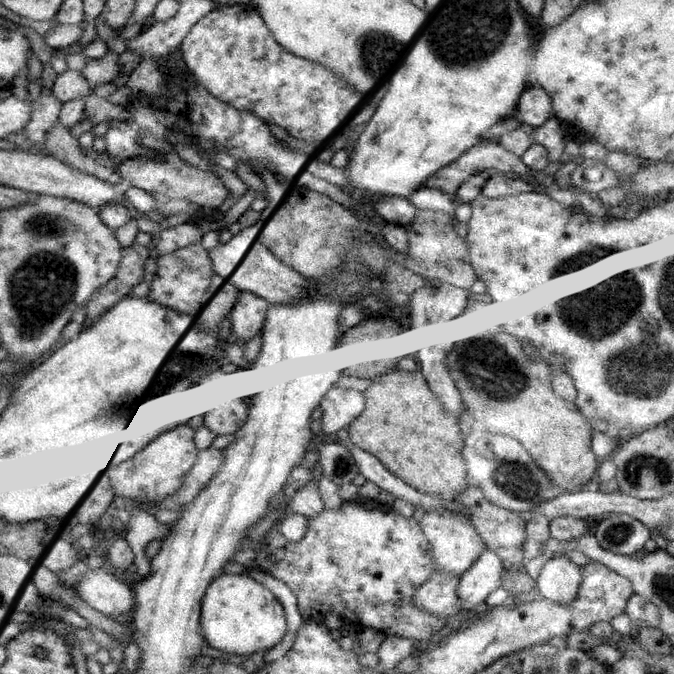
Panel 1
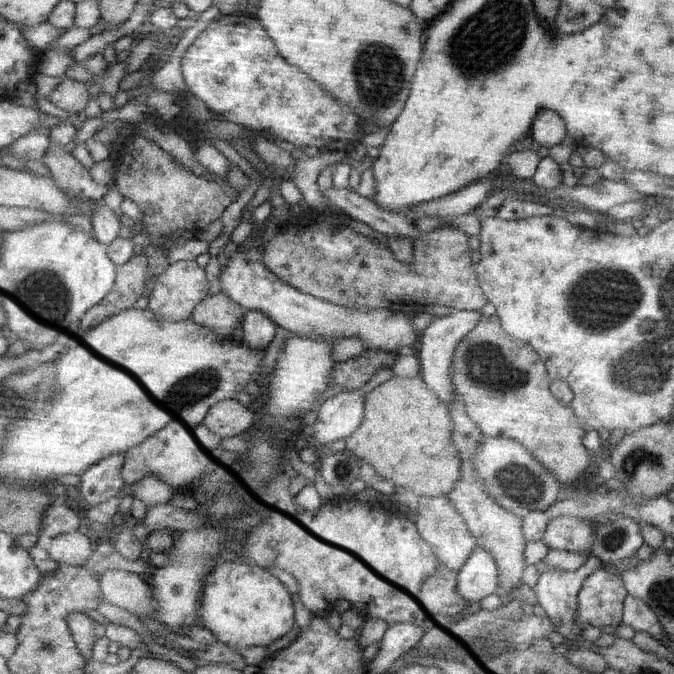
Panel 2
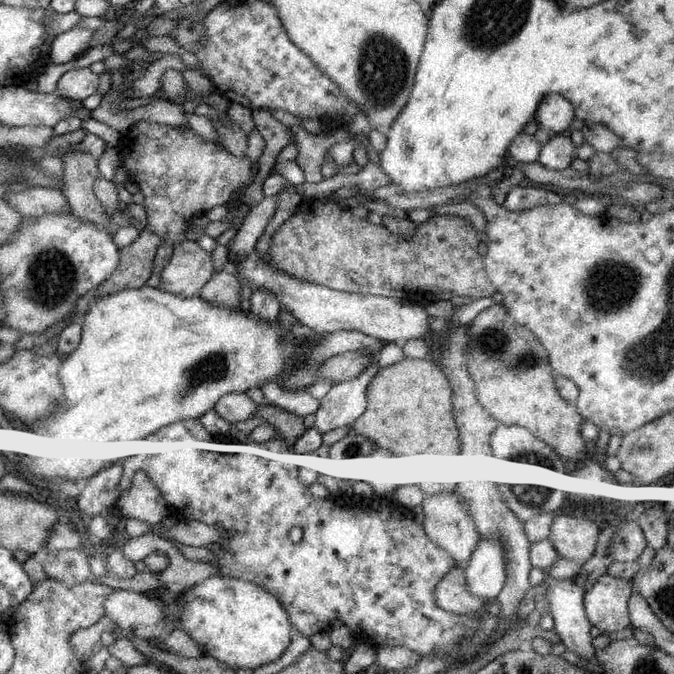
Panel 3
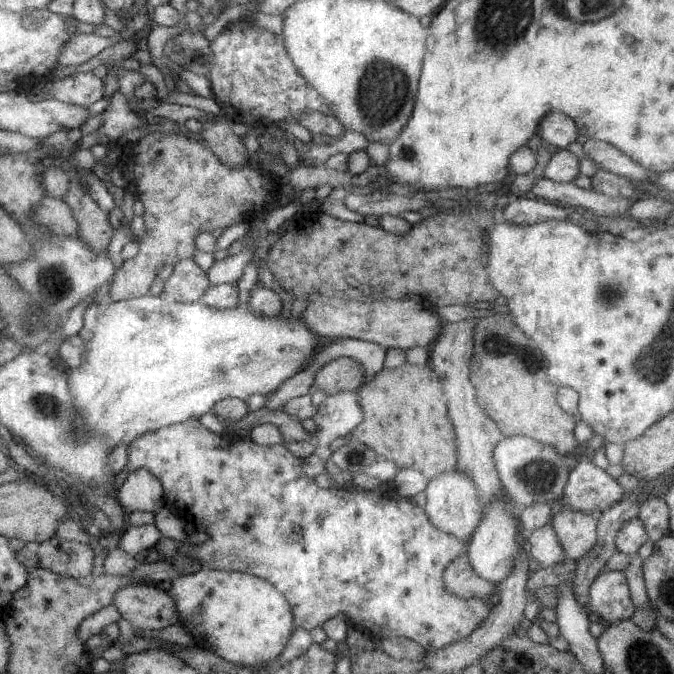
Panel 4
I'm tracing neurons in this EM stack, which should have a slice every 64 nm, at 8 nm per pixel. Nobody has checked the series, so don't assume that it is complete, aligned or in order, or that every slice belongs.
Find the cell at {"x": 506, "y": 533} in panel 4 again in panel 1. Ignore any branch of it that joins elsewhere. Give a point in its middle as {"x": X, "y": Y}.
{"x": 483, "y": 578}

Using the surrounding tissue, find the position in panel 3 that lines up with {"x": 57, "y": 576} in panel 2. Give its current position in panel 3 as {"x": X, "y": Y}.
{"x": 53, "y": 590}

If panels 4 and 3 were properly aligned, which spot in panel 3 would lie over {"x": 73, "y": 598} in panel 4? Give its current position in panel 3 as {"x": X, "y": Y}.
{"x": 72, "y": 608}

